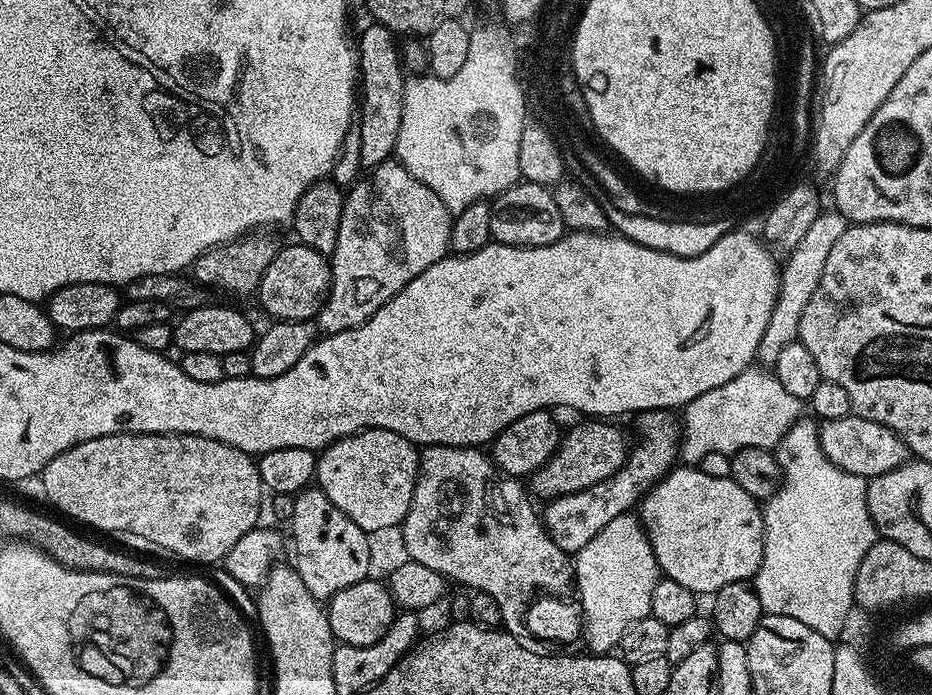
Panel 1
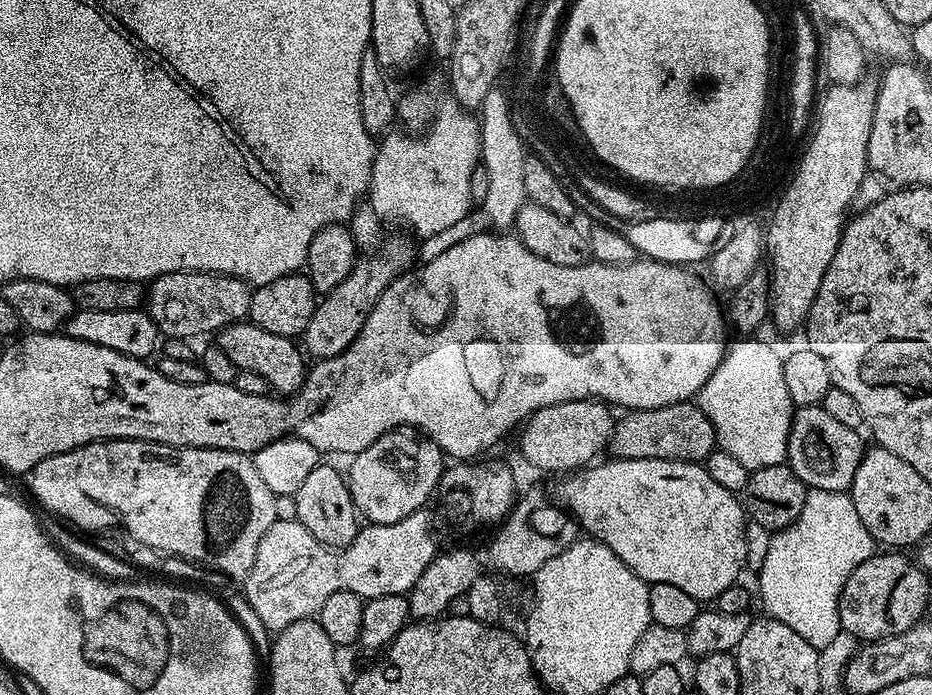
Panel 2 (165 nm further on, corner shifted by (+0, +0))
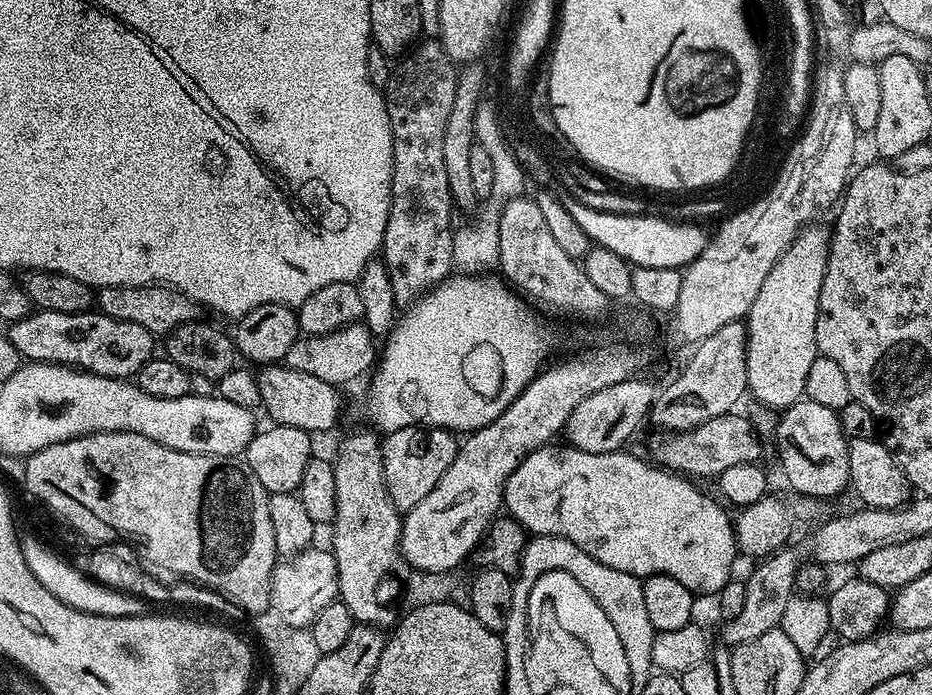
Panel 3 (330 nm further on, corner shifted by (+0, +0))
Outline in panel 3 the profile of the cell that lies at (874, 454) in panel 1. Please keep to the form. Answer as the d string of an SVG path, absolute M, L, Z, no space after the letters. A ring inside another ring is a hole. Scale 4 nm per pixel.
M801 398L796 403L783 409L780 425L776 428L776 452L780 455L780 468L793 488L793 493L801 496L836 496L843 488L849 487L850 458L848 457L848 437L840 425L837 409L818 406L818 402Z

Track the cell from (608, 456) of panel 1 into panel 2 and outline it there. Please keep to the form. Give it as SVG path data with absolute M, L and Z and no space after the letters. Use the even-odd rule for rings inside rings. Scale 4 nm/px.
M696 402L661 408L638 408L623 413L612 431L610 452L617 460L690 460L703 462L717 447L715 426Z

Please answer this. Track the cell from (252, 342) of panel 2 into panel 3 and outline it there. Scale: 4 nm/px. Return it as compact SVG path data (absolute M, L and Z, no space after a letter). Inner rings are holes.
M283 362L261 367L256 372L256 381L260 391L263 411L268 411L269 421L276 424L294 426L306 430L309 434L328 432L336 424L336 415L340 412L340 396L337 385L322 382L314 374L302 374L302 370L289 368Z

